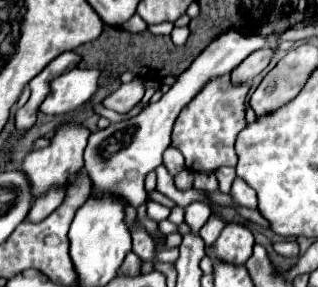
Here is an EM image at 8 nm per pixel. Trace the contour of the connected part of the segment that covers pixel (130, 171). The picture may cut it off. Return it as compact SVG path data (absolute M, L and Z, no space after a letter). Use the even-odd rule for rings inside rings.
M238 31L222 33L194 59L194 63L178 77L178 81L172 85L168 93L164 93L160 101L150 103L140 115L128 121L110 123L106 129L94 131L88 139L88 147L84 153L84 161L86 161L84 169L88 171L92 183L100 191L124 197L134 209L146 203L148 195L144 189L144 177L148 171L154 171L158 165L162 165L162 153L170 145L170 133L172 133L172 125L178 113L194 99L198 91L202 91L202 85L206 85L206 81L228 75L250 53L262 49L264 45L266 45L266 39L260 35L242 37Z

